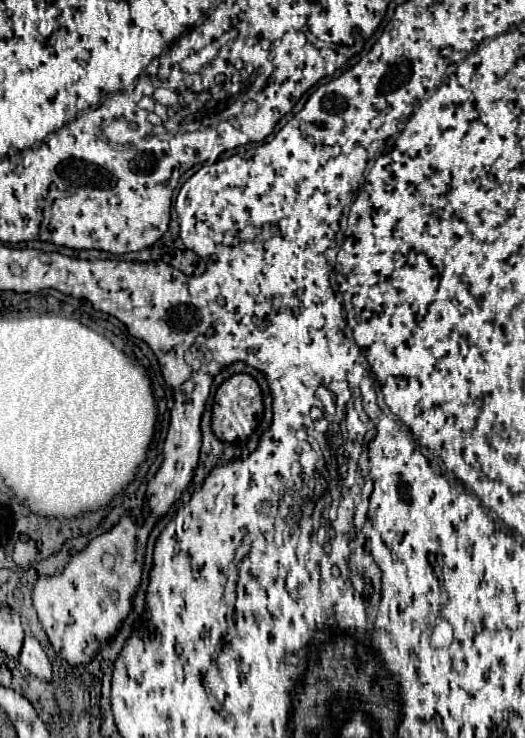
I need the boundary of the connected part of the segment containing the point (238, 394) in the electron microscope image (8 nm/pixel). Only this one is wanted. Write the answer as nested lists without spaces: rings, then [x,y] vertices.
[[[238,373],[226,379],[216,391],[212,407],[212,431],[224,443],[246,443],[246,439],[260,425],[262,415],[264,415],[264,403],[258,383],[250,375]]]

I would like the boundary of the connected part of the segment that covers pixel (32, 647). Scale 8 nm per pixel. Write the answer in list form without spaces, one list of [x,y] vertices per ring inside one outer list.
[[[26,635],[22,655],[18,661],[26,667],[26,671],[30,675],[34,675],[42,681],[52,681],[52,665],[50,665],[44,649],[40,647],[40,643],[34,635]]]

